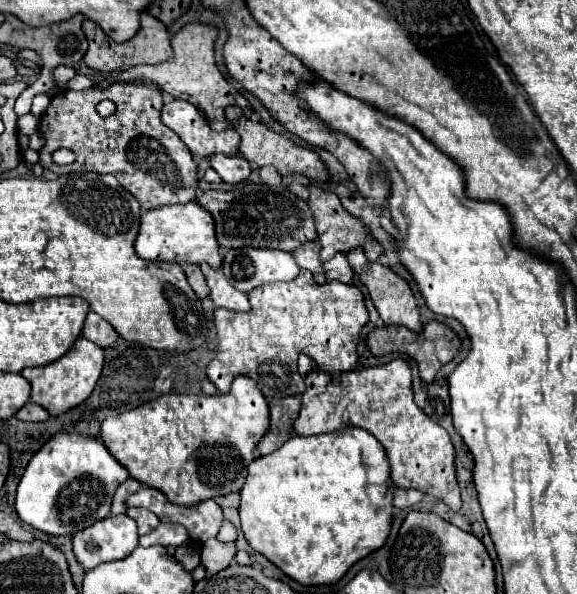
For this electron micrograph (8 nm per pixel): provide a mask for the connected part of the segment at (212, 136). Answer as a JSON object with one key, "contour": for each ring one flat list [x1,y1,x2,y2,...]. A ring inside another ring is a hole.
{"contour":[[172,101,162,109,162,121,186,143,186,147,196,157,210,157,214,153,236,155,240,147,240,135,234,127,222,133,210,129,208,119,200,109,188,101]]}

